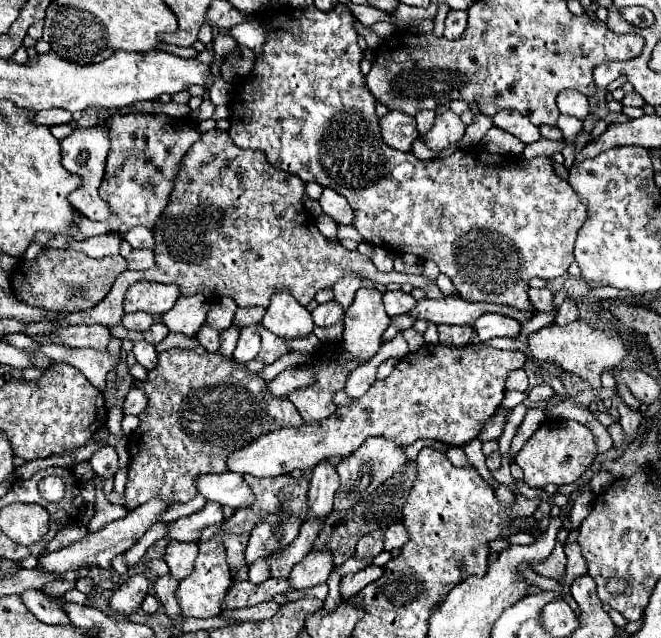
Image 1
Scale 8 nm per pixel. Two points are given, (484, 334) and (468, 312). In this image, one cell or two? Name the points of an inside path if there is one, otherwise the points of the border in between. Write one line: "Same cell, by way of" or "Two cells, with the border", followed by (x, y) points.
Two cells, with the border (473, 326), (475, 321), (485, 313), (511, 316), (520, 321), (522, 326)

